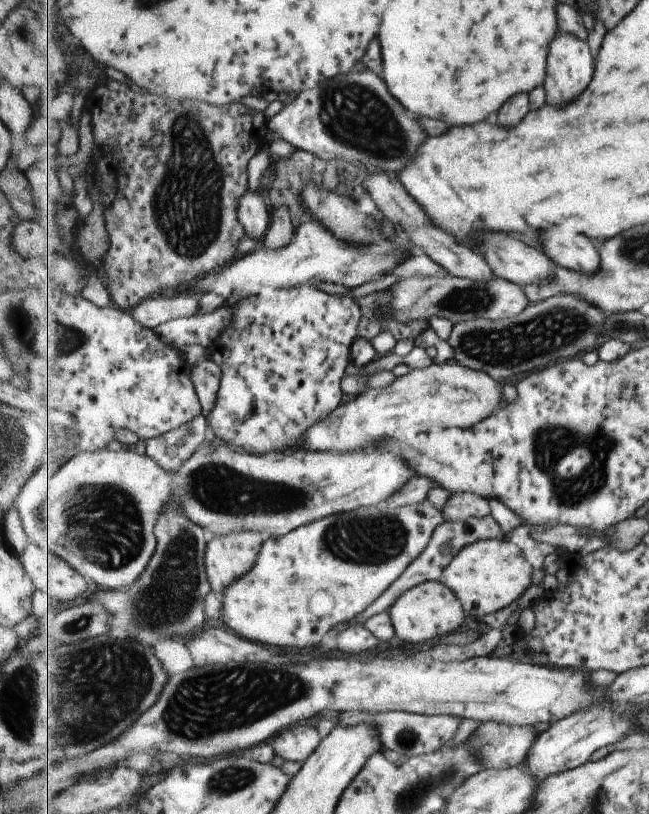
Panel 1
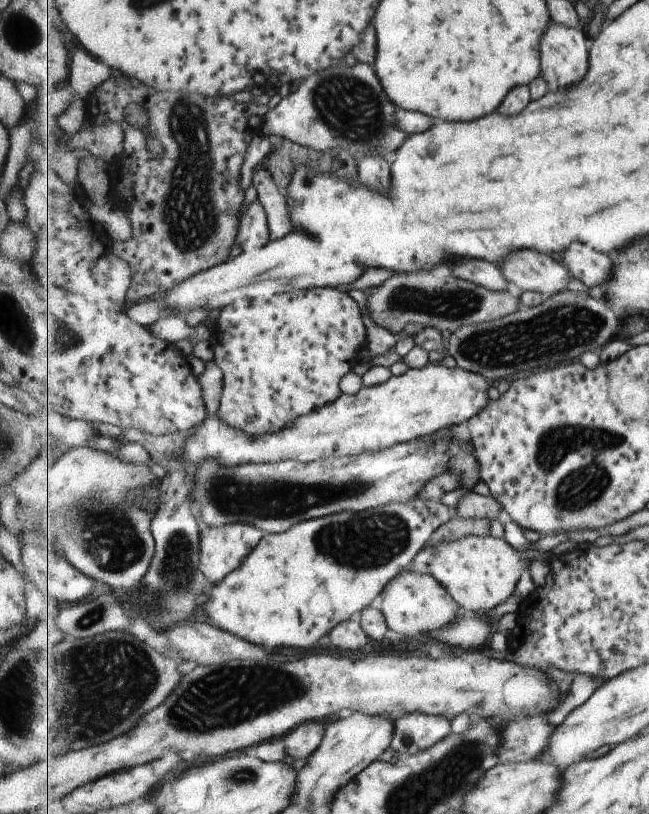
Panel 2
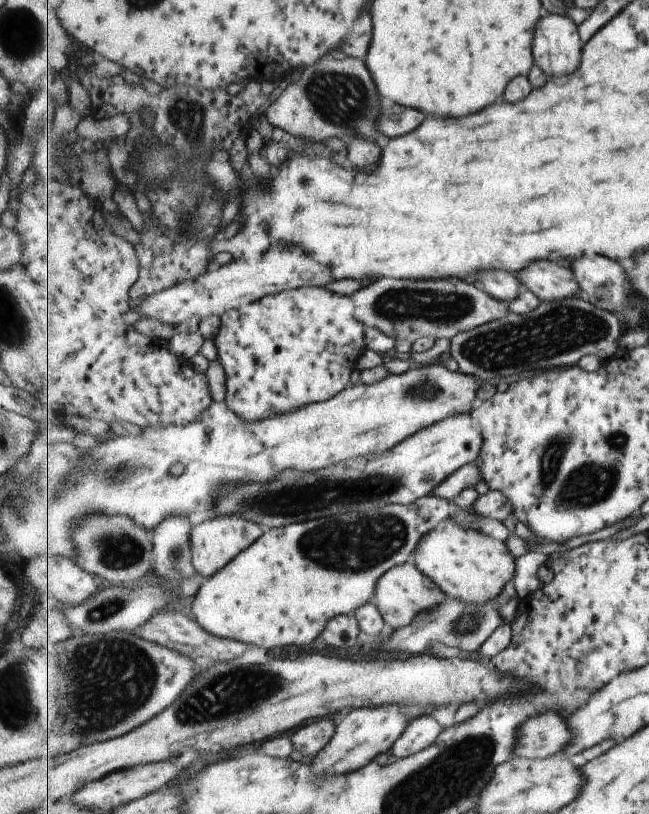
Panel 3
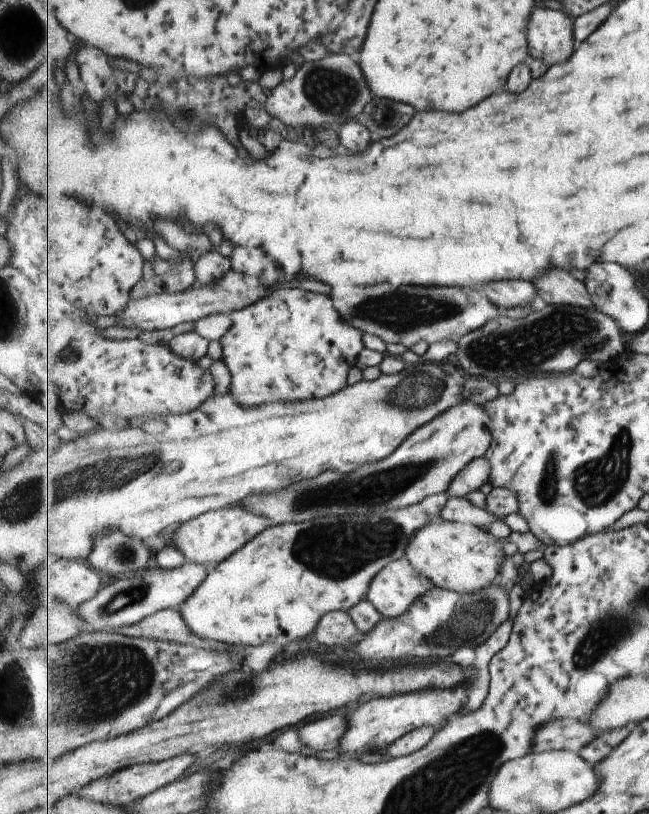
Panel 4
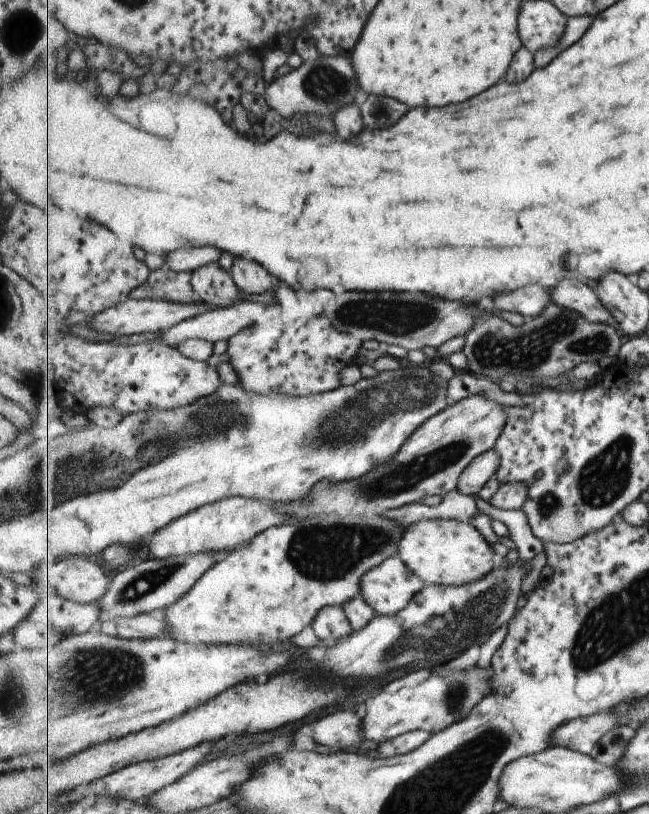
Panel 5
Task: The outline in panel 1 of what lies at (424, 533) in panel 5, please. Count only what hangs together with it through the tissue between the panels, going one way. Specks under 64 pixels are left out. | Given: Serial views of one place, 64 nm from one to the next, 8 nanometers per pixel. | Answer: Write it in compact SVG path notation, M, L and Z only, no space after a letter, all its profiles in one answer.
M502 537L499 539L477 540L461 548L453 562L441 570L440 580L449 586L454 595L463 604L464 611L472 618L481 620L481 616L495 614L513 602L517 602L527 589L532 585L533 566L521 548L513 542L507 542Z

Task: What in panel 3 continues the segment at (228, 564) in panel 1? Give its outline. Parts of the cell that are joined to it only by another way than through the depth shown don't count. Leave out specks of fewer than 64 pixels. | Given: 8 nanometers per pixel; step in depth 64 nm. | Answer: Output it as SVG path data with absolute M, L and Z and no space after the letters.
M217 517L206 520L192 530L193 564L198 572L206 578L215 577L234 558L240 556L254 542L264 536L266 528L256 522L241 517Z

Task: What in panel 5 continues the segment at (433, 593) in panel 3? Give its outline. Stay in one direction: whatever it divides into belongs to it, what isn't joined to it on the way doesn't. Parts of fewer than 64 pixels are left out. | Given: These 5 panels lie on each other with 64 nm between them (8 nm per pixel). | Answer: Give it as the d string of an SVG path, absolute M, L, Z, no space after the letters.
M392 557L361 578L360 594L376 613L392 616L405 610L425 588L423 580L401 558Z

